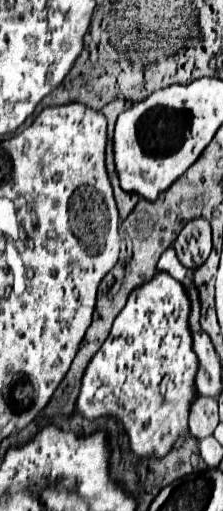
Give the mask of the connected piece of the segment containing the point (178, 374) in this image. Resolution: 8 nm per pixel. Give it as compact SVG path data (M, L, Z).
M155 272L147 284L137 286L133 294L129 294L124 308L113 322L108 338L83 374L75 404L77 412L87 420L113 416L123 422L131 442L131 452L137 458L163 458L173 450L177 438L189 436L189 410L197 396L195 376L199 370L199 358L193 352L189 312L191 300L183 284L167 272Z

